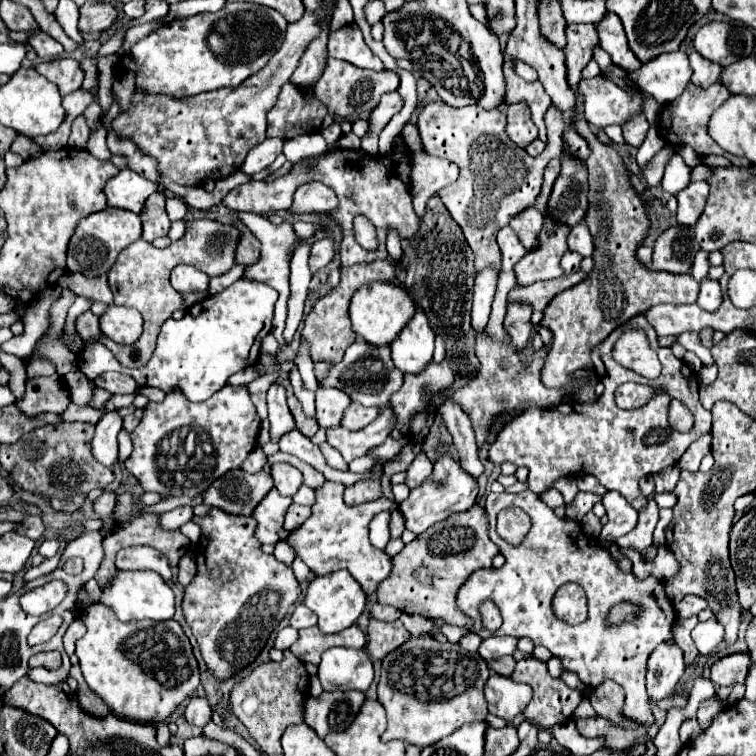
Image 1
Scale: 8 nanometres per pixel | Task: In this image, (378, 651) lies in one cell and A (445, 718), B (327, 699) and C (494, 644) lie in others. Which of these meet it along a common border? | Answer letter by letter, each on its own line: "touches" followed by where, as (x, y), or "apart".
A: touches (396, 648)
B: apart
C: apart

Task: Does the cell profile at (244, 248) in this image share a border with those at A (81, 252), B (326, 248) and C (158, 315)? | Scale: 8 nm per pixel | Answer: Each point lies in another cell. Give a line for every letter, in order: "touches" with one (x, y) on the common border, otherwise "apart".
A: apart
B: apart
C: touches (238, 242)

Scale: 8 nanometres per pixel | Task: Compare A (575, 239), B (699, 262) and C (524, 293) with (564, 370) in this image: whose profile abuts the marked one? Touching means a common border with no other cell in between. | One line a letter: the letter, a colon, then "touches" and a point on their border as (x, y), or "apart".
A: touches (590, 235)
B: touches (694, 276)
C: touches (563, 291)

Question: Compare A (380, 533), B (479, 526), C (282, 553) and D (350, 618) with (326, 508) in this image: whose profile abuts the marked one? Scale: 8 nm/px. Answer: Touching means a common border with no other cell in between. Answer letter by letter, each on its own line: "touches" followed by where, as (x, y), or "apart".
A: touches (369, 530)
B: touches (387, 575)
C: touches (292, 546)
D: touches (350, 575)

